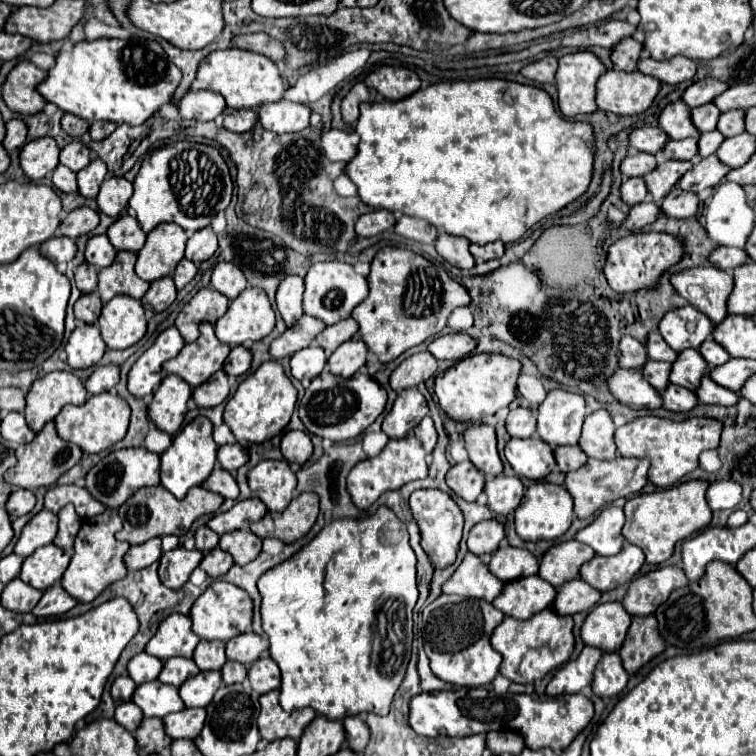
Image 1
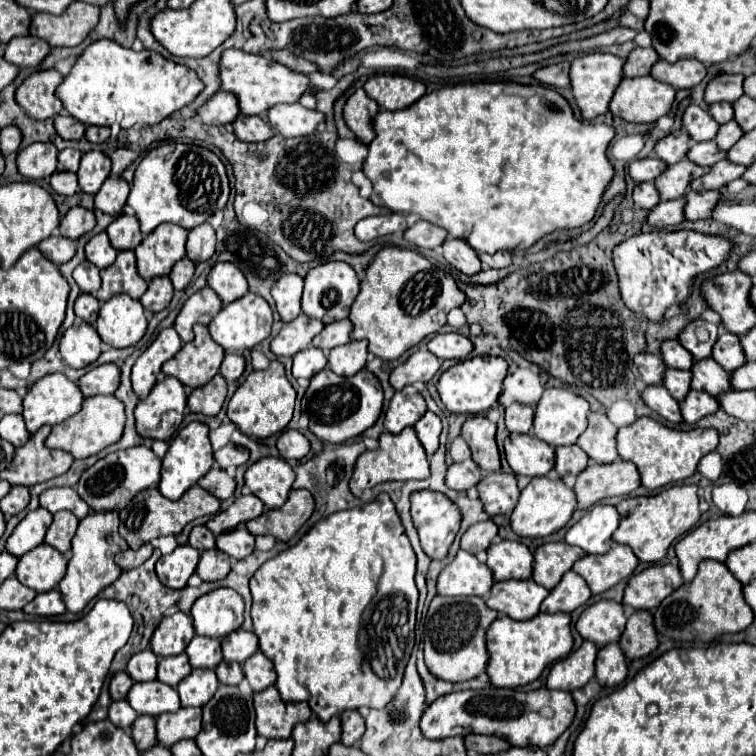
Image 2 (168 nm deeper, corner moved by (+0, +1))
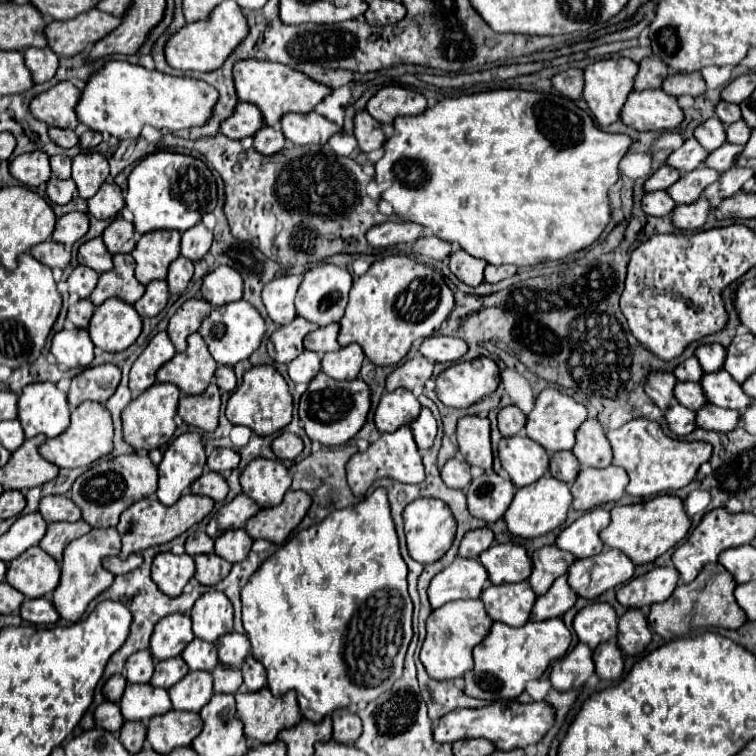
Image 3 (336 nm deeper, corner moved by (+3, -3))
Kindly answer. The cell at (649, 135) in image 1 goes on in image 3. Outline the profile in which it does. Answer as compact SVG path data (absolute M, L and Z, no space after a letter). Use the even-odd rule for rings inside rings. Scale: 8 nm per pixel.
M688 138L688 140L684 140L684 144L682 144L680 148L676 148L676 150L668 156L666 164L672 166L672 168L678 168L682 174L686 174L686 172L698 168L698 164L702 164L708 154L710 154L710 152L704 150L694 138Z

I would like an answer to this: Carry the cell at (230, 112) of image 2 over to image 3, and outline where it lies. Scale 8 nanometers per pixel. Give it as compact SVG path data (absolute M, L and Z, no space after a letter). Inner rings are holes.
M240 102L234 108L234 116L228 116L220 124L220 132L232 140L240 140L244 136L252 136L262 126L262 114L254 104Z

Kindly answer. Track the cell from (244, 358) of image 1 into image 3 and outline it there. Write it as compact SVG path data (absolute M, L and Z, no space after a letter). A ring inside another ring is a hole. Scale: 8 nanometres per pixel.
M218 366L216 370L216 384L222 392L230 392L236 386L236 374L234 368L226 368L226 366Z

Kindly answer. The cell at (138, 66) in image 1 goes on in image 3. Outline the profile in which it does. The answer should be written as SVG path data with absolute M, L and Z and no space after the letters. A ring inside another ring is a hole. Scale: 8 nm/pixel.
M108 60L104 68L88 76L74 112L90 130L108 132L120 140L130 140L138 138L144 126L168 128L170 132L202 126L210 118L216 100L216 88L196 78L162 74L126 60Z

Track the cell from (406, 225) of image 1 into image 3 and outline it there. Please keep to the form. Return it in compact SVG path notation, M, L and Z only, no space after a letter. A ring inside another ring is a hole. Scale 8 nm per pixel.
M422 236L412 244L412 252L434 258L434 260L444 260L450 254L450 244L436 238L436 236Z

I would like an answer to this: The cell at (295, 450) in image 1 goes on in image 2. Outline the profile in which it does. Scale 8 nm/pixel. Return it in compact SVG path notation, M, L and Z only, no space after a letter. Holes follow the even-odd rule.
M285 430L277 440L277 450L285 460L301 460L309 452L309 440L299 430Z

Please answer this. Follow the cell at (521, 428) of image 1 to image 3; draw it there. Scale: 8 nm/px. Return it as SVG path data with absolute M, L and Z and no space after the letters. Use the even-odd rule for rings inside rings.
M506 406L498 412L498 428L502 436L514 436L526 426L526 416L516 406Z

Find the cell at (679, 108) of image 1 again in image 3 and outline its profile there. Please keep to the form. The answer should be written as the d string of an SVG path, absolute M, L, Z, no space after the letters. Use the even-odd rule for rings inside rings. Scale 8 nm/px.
M708 118L694 130L694 138L700 142L702 148L712 152L714 148L720 148L726 142L724 124L718 118Z

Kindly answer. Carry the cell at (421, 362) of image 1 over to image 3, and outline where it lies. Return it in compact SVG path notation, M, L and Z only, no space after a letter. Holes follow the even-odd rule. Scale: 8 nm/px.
M414 356L400 364L386 380L386 390L396 390L396 388L406 388L412 390L416 384L424 384L426 380L432 378L434 364L426 360L424 356Z

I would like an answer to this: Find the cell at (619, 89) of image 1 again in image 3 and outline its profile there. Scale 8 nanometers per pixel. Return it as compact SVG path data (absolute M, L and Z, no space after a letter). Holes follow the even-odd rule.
M632 90L626 104L622 106L620 120L634 130L654 130L664 132L680 126L684 120L676 98L664 90Z

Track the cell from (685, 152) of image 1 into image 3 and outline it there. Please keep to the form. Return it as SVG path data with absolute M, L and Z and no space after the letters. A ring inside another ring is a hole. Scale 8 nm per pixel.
M722 144L718 150L714 150L710 156L708 156L708 160L706 160L706 166L708 168L714 168L714 170L718 170L718 172L726 172L728 168L732 168L734 166L734 162L736 162L736 158L738 158L738 154L742 152L742 148L740 146L734 146L734 144Z

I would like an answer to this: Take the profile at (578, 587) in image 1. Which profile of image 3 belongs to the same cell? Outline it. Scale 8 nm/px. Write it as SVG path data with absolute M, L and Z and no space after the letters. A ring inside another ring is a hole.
M560 576L546 594L538 596L534 608L532 608L532 620L548 620L564 616L578 600L578 594L570 588L566 576Z

